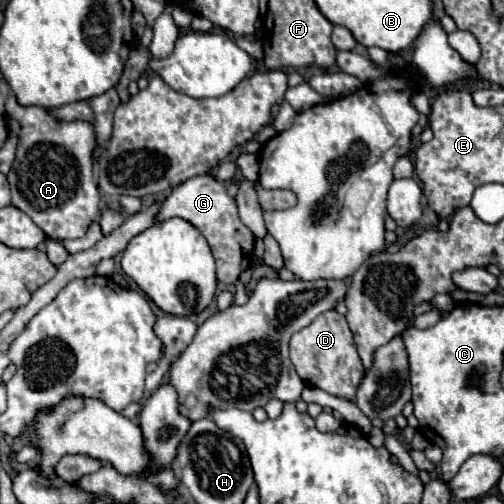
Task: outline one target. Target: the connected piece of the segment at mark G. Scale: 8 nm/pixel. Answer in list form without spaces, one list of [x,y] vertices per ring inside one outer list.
[[[213,175],[191,177],[189,181],[185,181],[185,185],[177,185],[177,189],[173,189],[173,193],[165,197],[155,221],[167,221],[173,217],[189,221],[193,227],[197,227],[203,233],[217,263],[217,281],[231,285],[239,279],[241,271],[245,271],[251,265],[255,237],[241,223],[237,215],[235,199],[227,195],[225,187]]]

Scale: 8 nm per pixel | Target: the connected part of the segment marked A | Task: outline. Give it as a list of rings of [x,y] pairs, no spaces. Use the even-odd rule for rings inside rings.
[[[15,95],[7,97],[5,111],[21,123],[17,157],[13,161],[11,173],[7,175],[13,205],[27,213],[49,239],[65,241],[83,237],[87,233],[87,227],[99,217],[99,189],[93,181],[93,145],[97,145],[93,125],[89,121],[57,121],[43,107],[21,107]]]

